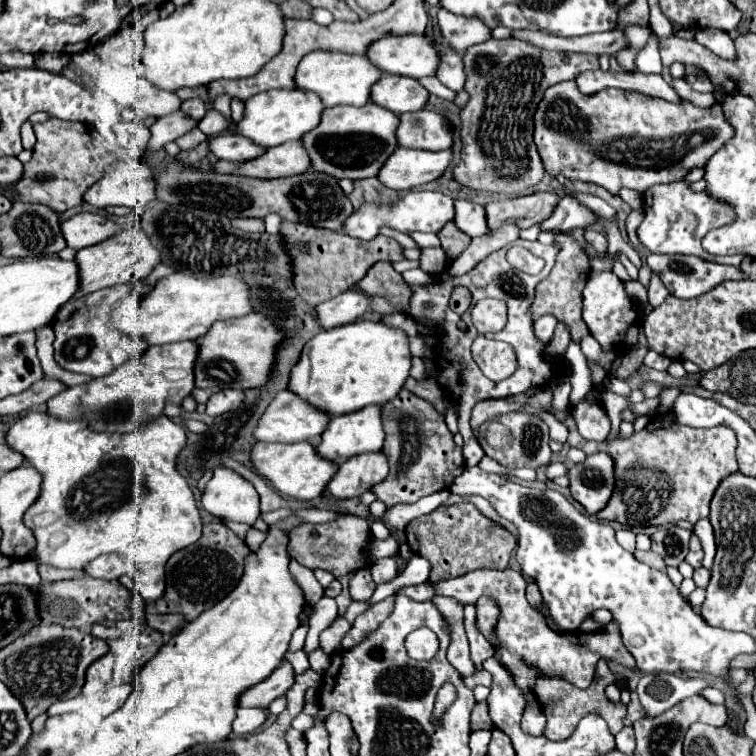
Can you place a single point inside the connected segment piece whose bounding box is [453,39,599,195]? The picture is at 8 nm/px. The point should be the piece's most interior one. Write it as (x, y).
(505, 79)

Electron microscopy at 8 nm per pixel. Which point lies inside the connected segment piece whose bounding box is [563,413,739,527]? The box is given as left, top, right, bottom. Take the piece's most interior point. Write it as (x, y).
(667, 472)

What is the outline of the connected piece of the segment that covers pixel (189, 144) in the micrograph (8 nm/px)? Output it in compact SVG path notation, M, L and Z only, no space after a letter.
M195 127L195 129L191 129L189 133L185 133L183 137L179 137L179 139L177 139L177 145L179 145L183 151L189 151L189 149L197 147L197 145L203 143L203 141L207 141L207 135L203 135L203 131L201 131L199 127Z

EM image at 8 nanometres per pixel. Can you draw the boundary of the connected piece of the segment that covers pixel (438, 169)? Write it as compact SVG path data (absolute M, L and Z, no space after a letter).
M397 147L387 163L381 167L377 179L389 189L413 189L421 187L429 181L435 181L449 165L451 149L431 153L431 151L415 151Z

